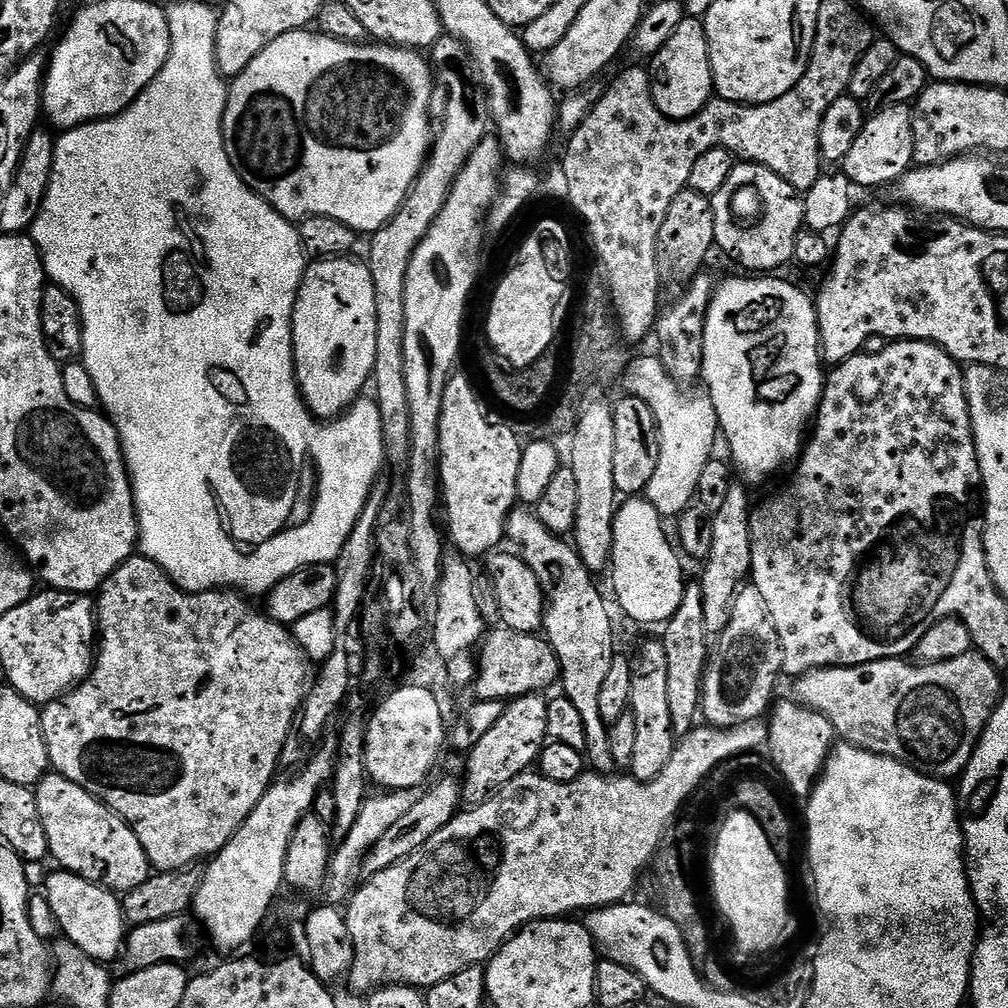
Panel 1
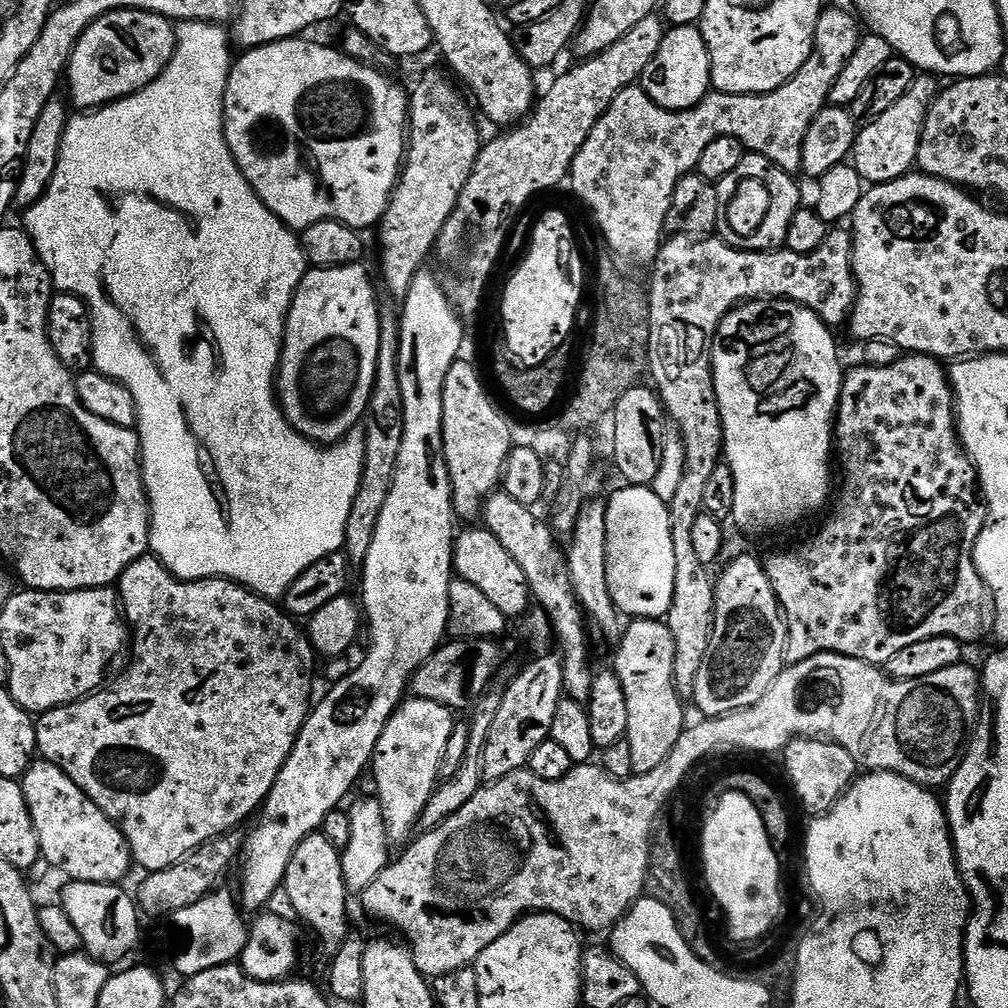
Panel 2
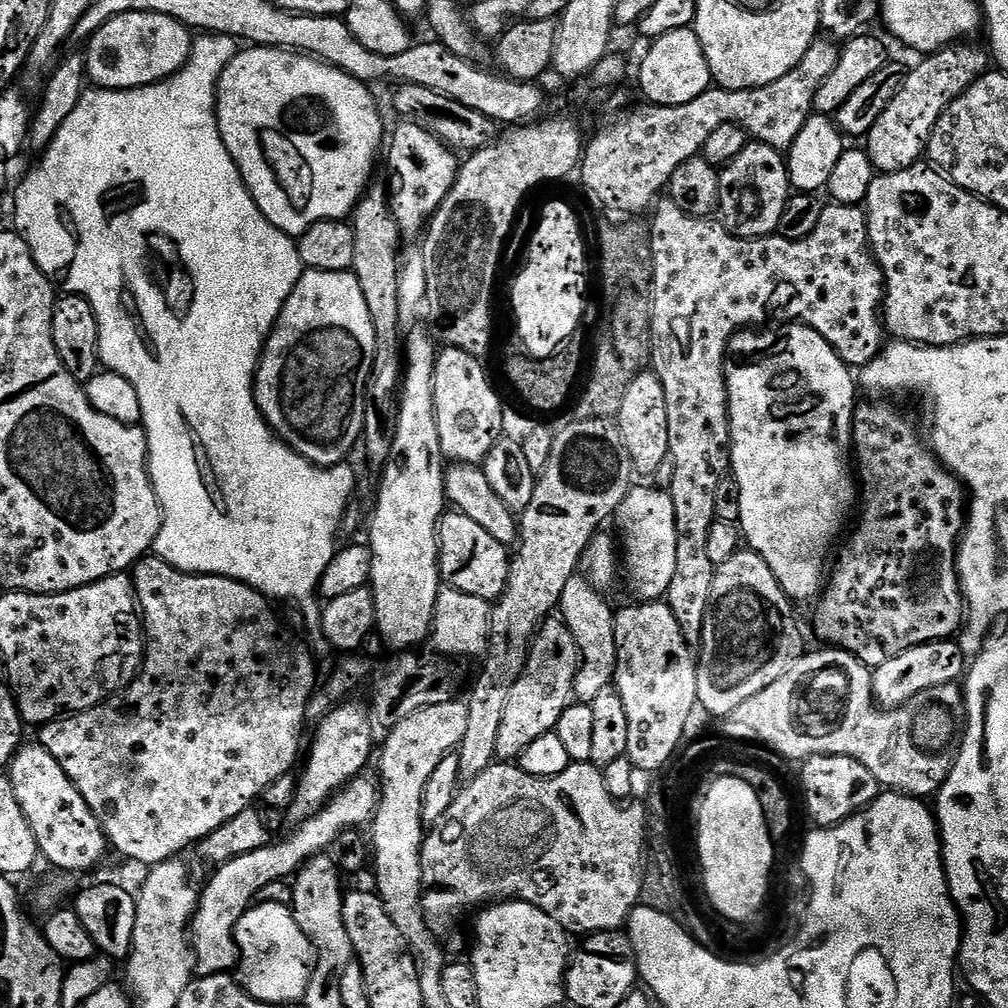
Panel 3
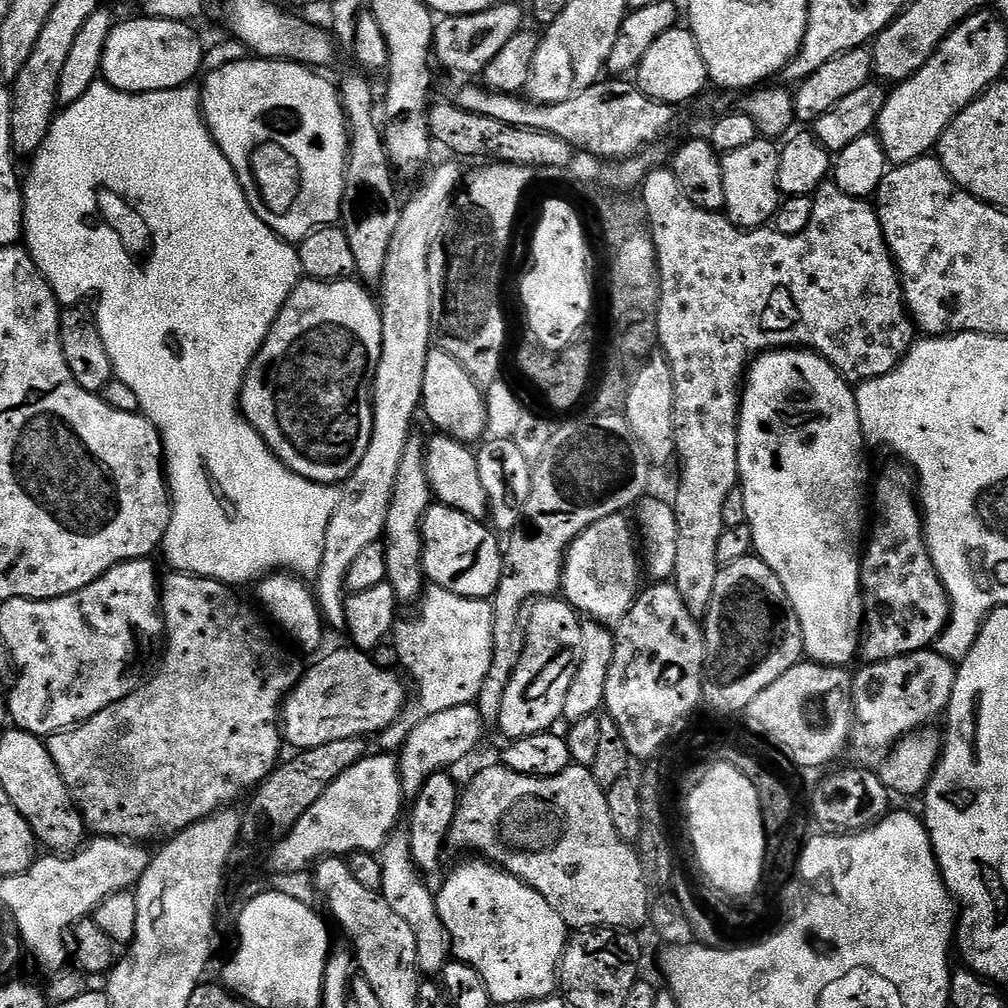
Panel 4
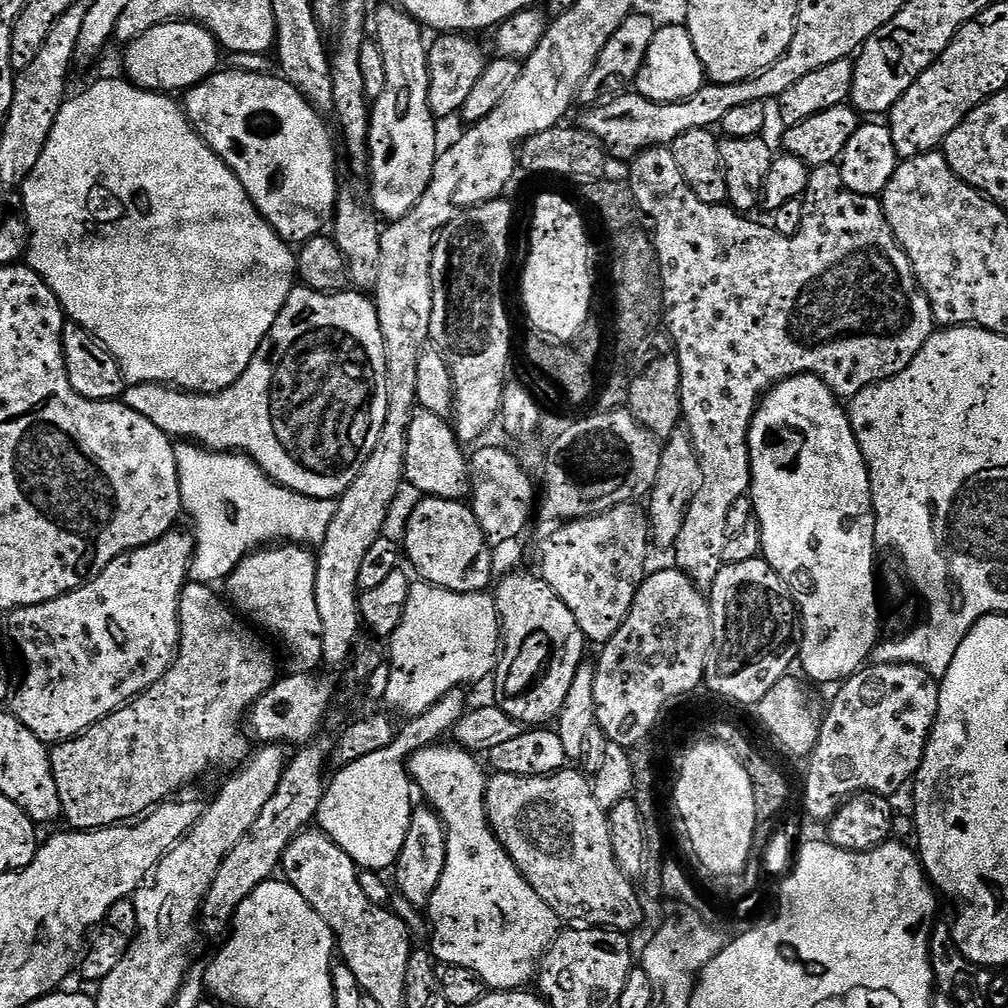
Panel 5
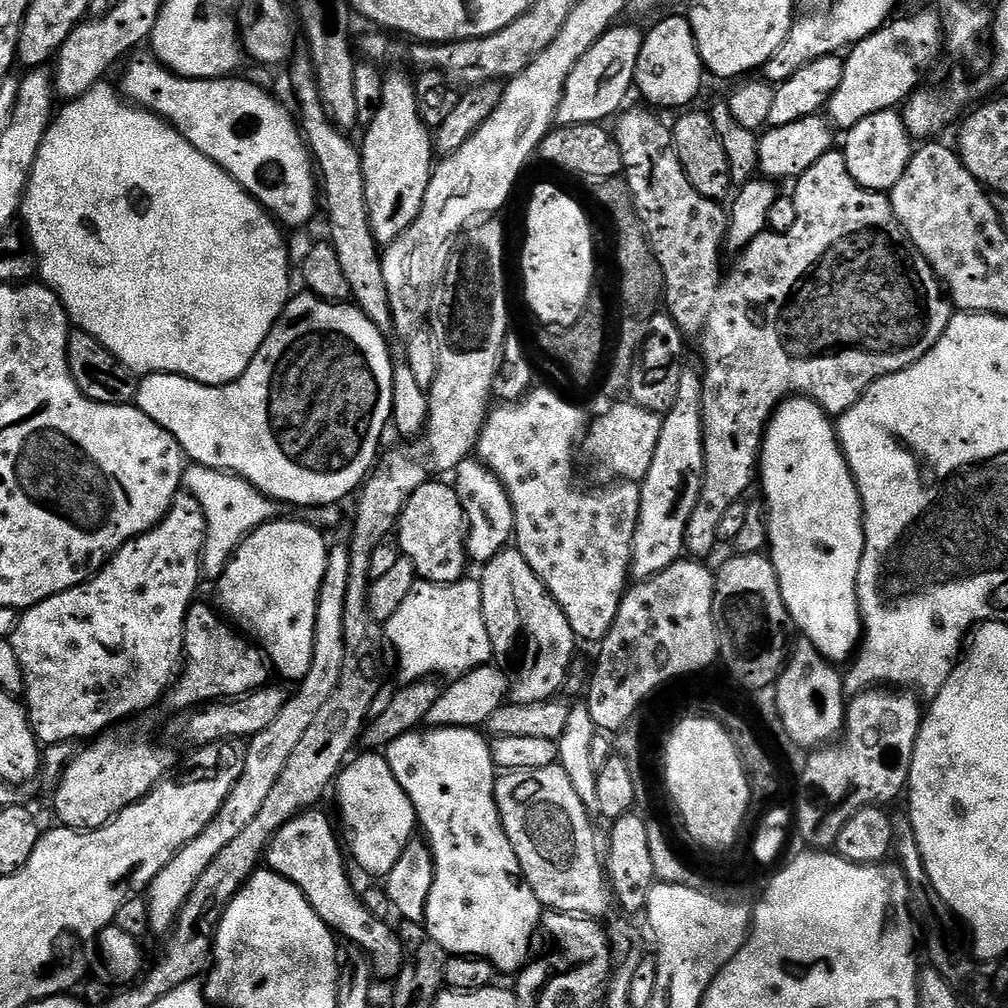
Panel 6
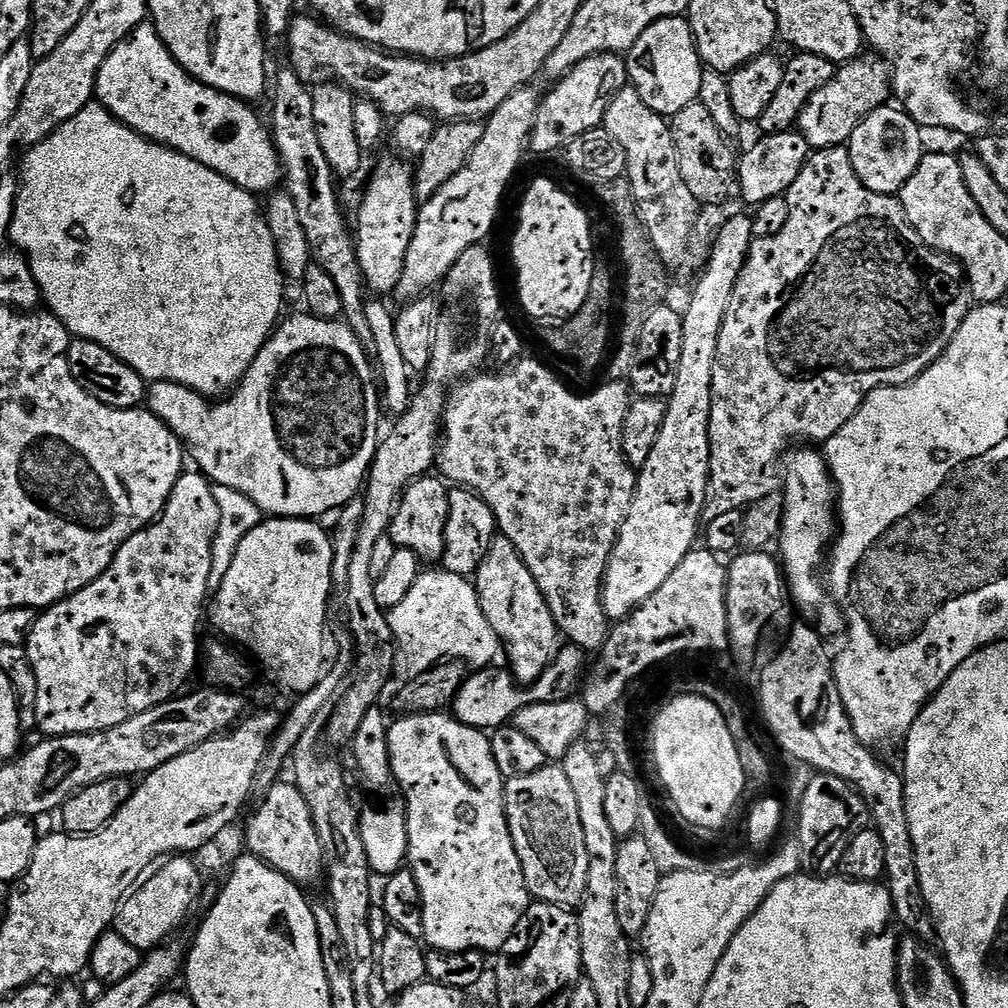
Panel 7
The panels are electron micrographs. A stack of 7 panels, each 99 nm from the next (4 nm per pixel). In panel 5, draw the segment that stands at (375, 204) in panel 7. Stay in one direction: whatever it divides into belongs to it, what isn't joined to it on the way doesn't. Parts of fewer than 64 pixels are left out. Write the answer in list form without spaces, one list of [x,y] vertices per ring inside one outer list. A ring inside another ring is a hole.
[[[395,3],[392,4],[384,4],[377,12],[376,9],[374,12],[374,28],[376,24],[374,42],[382,50],[382,62],[386,62],[386,86],[382,90],[380,97],[372,104],[372,121],[370,122],[370,138],[368,139],[368,167],[370,169],[370,181],[372,180],[372,200],[370,196],[370,204],[376,215],[388,222],[406,218],[406,214],[410,214],[410,210],[414,210],[414,206],[418,206],[422,194],[426,194],[426,190],[430,186],[430,178],[434,174],[434,166],[436,165],[436,157],[438,155],[438,147],[436,148],[436,124],[438,124],[438,120],[437,117],[432,115],[430,102],[428,101],[430,74],[428,73],[428,44],[426,39],[424,40],[426,32],[420,21],[415,20],[409,12],[404,11],[403,8]]]

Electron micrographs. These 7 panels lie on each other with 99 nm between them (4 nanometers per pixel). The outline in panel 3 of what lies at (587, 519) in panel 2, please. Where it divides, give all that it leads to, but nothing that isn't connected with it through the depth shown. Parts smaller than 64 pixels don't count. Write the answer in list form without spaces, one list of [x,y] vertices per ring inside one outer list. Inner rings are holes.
[[[577,574],[566,582],[558,609],[563,623],[574,634],[574,642],[580,651],[580,668],[572,683],[572,695],[581,704],[591,705],[601,690],[613,683],[616,671],[616,617],[614,608],[604,601],[605,593],[595,588],[583,574]]]

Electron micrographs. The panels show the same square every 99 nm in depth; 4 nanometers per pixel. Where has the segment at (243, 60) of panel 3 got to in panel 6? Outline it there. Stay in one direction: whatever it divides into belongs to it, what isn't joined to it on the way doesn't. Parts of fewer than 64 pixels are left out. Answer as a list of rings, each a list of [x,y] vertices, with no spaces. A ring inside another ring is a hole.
[[[145,54],[131,60],[123,65],[124,77],[118,83],[125,100],[146,112],[156,113],[160,119],[171,124],[178,134],[182,134],[182,138],[186,138],[186,142],[190,142],[190,146],[194,146],[194,150],[206,154],[206,158],[229,172],[281,225],[300,228],[311,222],[316,206],[318,210],[318,176],[314,171],[312,153],[293,113],[292,117],[266,89],[248,80],[189,80],[187,76],[178,76],[163,67],[151,55]]]

